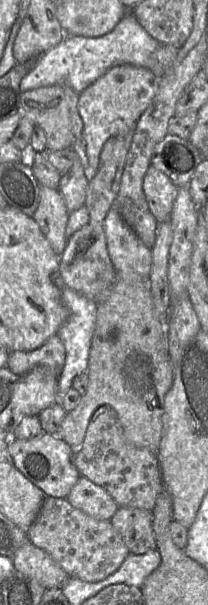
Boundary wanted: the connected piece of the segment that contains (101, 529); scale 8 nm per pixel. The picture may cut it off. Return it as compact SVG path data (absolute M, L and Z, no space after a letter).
M47 496L37 519L28 530L29 540L47 552L68 574L87 582L99 582L116 572L130 555L110 520L95 519L73 507L67 498Z

